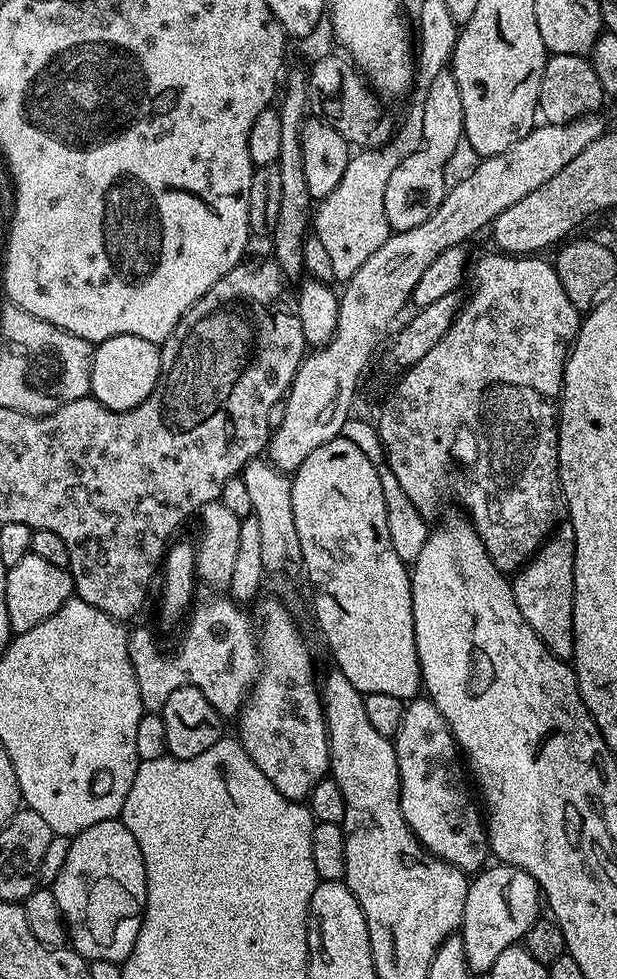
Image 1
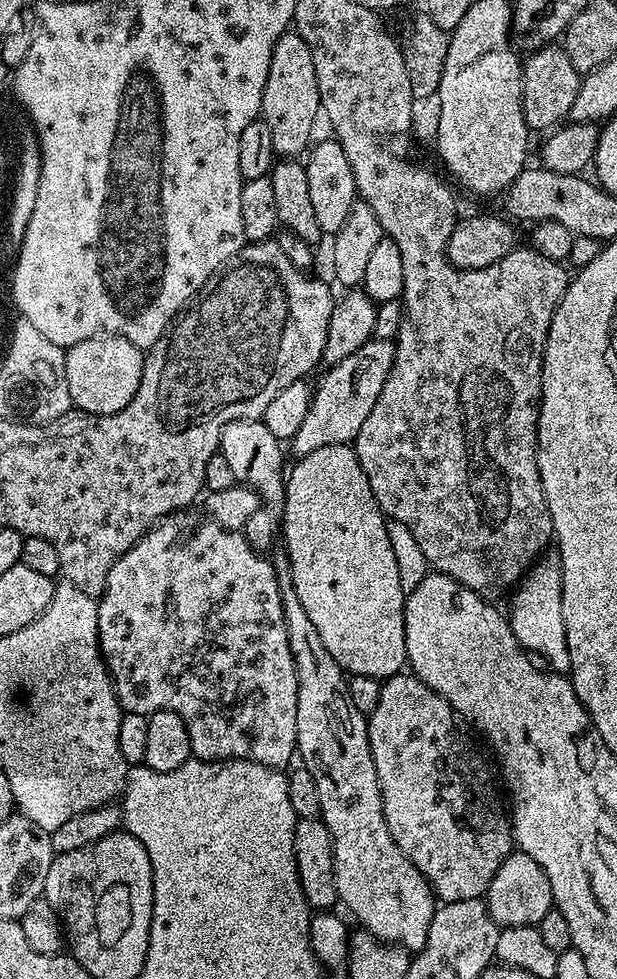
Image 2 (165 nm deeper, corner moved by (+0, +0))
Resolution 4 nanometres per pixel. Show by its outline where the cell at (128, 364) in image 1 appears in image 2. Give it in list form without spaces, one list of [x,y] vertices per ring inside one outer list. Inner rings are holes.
[[[93,336],[91,340],[83,340],[82,343],[67,349],[64,353],[64,361],[66,362],[66,386],[70,386],[70,398],[72,399],[73,405],[81,412],[92,412],[96,416],[109,416],[125,408],[132,401],[137,390],[140,389],[140,380],[144,376],[144,357],[145,353],[132,345],[124,336]]]

